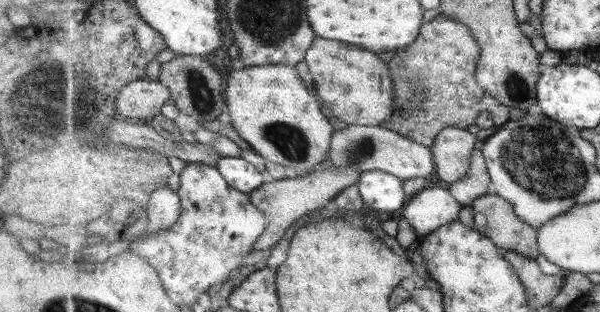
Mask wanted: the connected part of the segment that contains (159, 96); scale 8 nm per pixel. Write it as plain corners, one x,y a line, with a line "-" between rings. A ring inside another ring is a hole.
141,79
122,89
117,100
124,119
140,121
157,117
172,100
172,91
160,81

